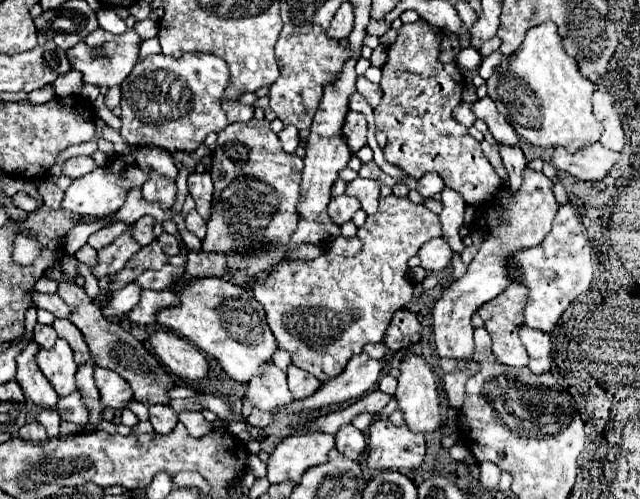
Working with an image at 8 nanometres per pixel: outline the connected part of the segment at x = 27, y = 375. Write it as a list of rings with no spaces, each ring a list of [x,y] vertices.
[[[35,342],[27,344],[19,352],[19,356],[17,356],[17,382],[23,388],[23,394],[27,398],[31,398],[37,406],[55,408],[59,396],[55,394],[53,386],[41,374],[39,366],[35,362],[35,352],[39,352],[39,346]]]

